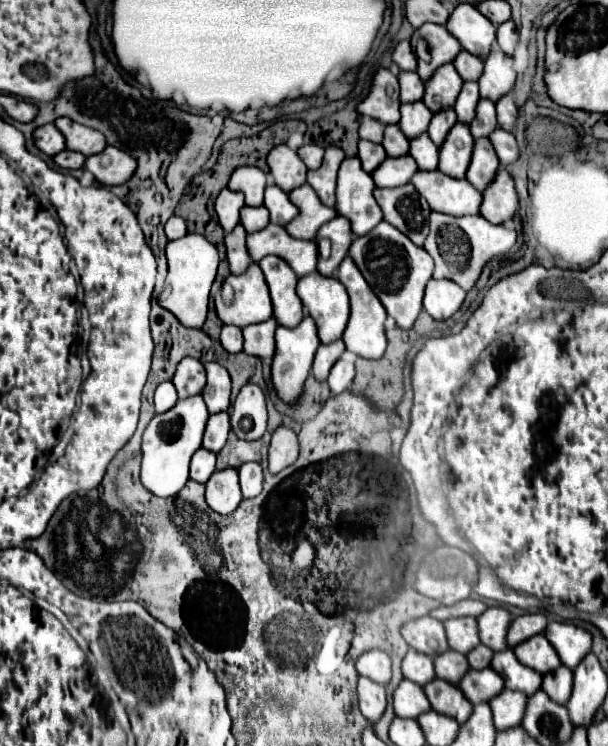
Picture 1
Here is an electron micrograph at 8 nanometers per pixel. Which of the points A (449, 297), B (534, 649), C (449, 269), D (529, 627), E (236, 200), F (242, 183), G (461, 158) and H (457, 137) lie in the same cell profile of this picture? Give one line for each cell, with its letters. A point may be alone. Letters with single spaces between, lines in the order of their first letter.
A
B
C
D
E
F
G H

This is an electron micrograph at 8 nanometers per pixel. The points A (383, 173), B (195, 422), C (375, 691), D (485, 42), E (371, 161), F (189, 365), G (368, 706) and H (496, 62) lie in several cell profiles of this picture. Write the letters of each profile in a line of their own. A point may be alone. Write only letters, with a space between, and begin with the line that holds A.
A
B
C G
D
E
F
H

